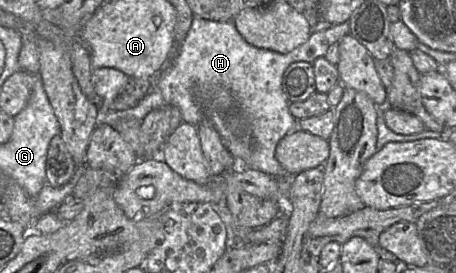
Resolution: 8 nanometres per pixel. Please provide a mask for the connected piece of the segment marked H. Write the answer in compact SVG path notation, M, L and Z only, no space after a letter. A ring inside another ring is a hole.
M194 17L191 27L179 49L179 53L172 63L156 76L155 89L163 97L164 103L177 108L185 123L198 126L203 122L204 97L214 96L214 93L227 92L233 99L232 113L237 120L237 125L242 133L250 133L253 137L253 148L246 168L260 170L271 176L286 174L276 159L276 148L279 141L288 133L301 130L299 122L289 112L289 101L282 89L282 76L286 68L293 62L305 61L313 63L318 57L324 57L328 48L338 43L349 34L348 22L334 25L323 31L311 33L309 39L292 51L282 54L268 49L262 49L249 44L238 32L234 21L212 21Z

